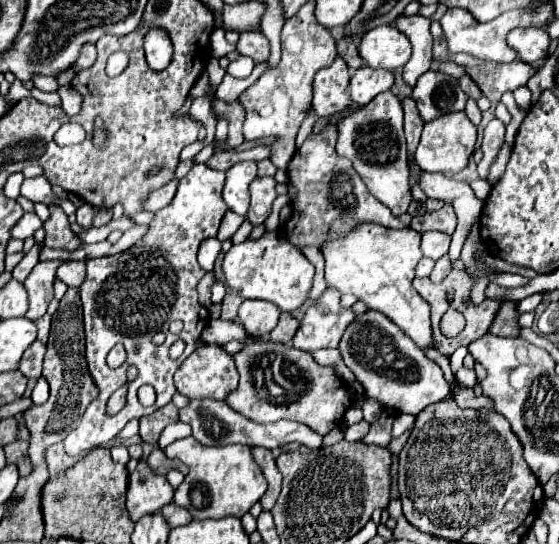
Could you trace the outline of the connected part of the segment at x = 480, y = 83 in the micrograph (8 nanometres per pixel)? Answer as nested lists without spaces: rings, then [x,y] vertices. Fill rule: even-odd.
[[[432,22],[432,36],[434,36],[434,58],[438,62],[456,62],[458,66],[462,66],[492,104],[498,104],[504,92],[512,92],[520,86],[526,86],[526,82],[536,72],[530,64],[518,60],[498,64],[478,60],[470,54],[450,54],[440,22]]]

